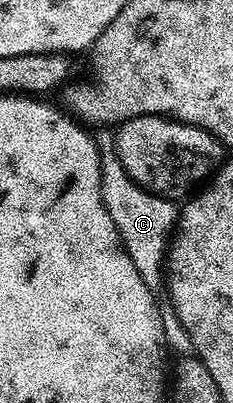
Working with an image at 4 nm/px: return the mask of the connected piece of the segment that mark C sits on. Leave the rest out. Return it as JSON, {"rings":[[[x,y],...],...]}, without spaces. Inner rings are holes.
{"rings":[[[111,126],[98,127],[93,137],[99,146],[101,192],[105,208],[141,280],[145,280],[149,289],[156,292],[162,291],[165,286],[165,263],[169,258],[171,239],[177,229],[180,207],[172,199],[157,196],[141,188],[141,184],[131,179],[115,151],[115,130]]]}

